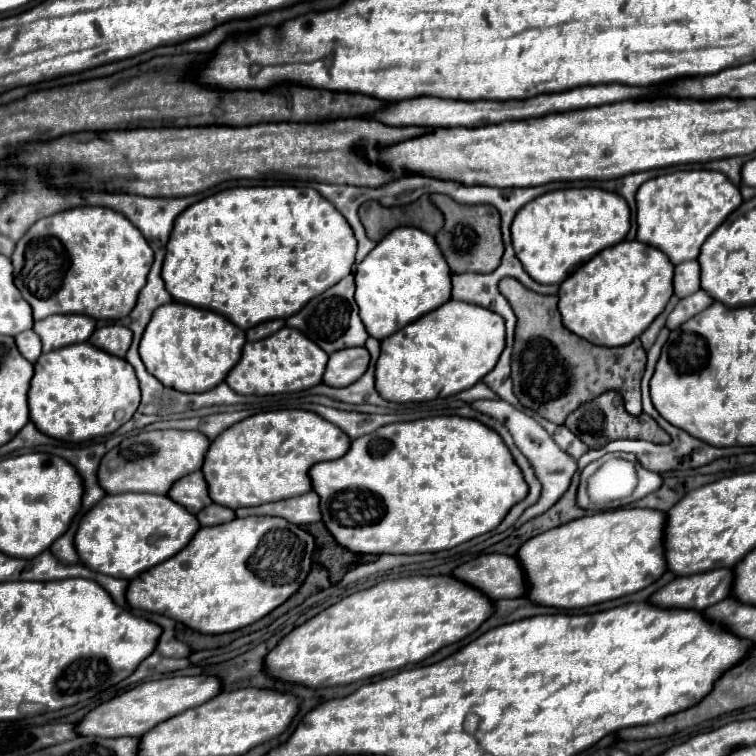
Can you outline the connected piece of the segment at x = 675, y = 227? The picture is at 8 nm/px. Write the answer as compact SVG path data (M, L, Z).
M692 169L692 171L674 171L668 175L660 175L656 179L646 181L638 189L636 239L664 251L674 265L696 259L708 235L734 209L738 209L740 203L742 203L742 195L738 187L732 185L724 173Z

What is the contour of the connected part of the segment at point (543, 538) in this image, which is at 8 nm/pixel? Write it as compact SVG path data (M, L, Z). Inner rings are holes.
M614 509L586 515L538 537L526 541L518 551L518 559L526 569L530 581L530 599L538 605L580 609L592 603L602 603L636 593L666 573L666 557L662 557L662 521L666 513L654 513L654 509Z

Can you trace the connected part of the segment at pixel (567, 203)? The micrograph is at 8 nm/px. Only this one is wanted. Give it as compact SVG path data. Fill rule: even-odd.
M582 187L540 195L518 211L512 223L512 243L526 273L538 283L562 283L572 269L606 247L620 243L630 229L630 207L618 193Z

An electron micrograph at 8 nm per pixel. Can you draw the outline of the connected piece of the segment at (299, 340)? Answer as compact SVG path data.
M284 327L278 333L256 341L246 343L240 361L228 373L226 383L240 395L276 395L276 393L298 393L322 383L322 375L328 363L328 353L318 349L298 329Z

